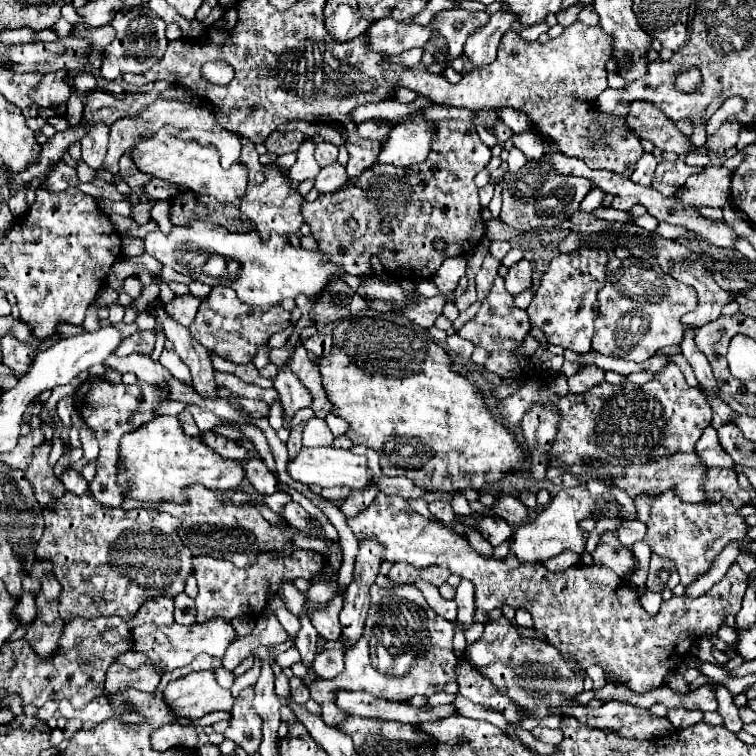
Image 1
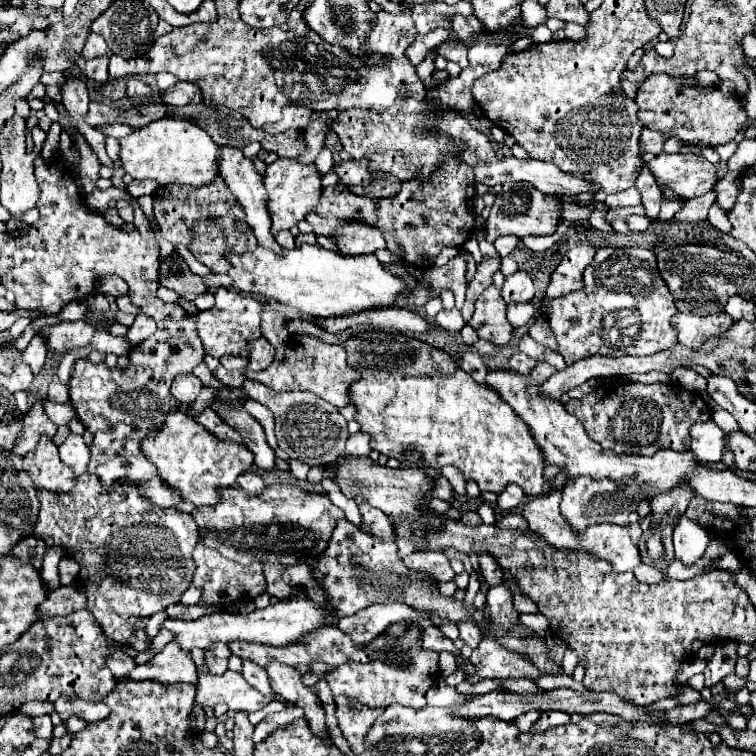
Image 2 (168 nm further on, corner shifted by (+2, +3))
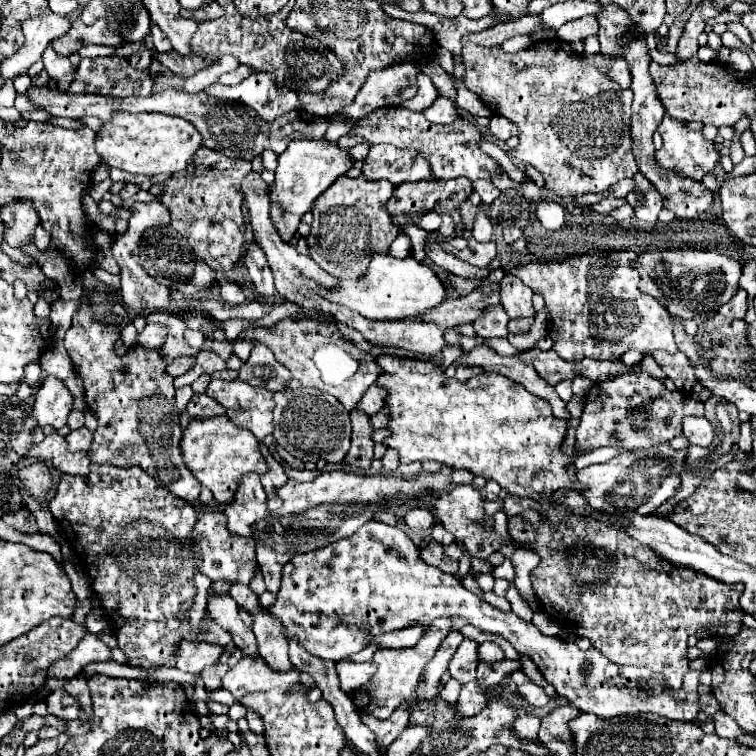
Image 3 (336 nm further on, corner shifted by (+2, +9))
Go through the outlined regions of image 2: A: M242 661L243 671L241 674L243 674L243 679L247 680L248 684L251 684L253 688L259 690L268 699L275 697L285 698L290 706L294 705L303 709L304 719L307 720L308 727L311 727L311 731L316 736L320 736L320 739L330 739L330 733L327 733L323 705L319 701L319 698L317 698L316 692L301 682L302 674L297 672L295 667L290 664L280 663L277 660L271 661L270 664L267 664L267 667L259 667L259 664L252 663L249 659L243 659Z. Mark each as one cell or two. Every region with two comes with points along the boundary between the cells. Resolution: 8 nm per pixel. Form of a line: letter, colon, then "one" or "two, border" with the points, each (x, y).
A: two, border (265, 667), (264, 670), (270, 690), (276, 696)

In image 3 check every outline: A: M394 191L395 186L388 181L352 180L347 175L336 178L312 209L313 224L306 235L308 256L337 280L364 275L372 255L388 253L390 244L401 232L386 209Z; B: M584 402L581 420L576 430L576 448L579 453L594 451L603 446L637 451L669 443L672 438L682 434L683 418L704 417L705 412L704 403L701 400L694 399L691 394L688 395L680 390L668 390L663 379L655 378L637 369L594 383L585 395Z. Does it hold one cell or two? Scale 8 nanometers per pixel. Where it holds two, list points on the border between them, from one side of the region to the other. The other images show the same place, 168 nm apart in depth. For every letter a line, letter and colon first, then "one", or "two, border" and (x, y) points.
A: one
B: one

